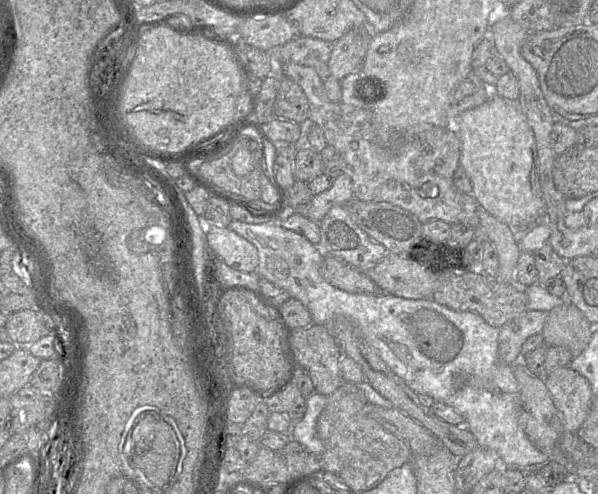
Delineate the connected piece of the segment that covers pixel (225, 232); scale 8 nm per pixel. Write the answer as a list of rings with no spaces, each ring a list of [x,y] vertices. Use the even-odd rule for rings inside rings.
[[[206,226],[206,241],[211,253],[229,267],[240,272],[256,272],[257,249],[237,233],[227,227]]]

